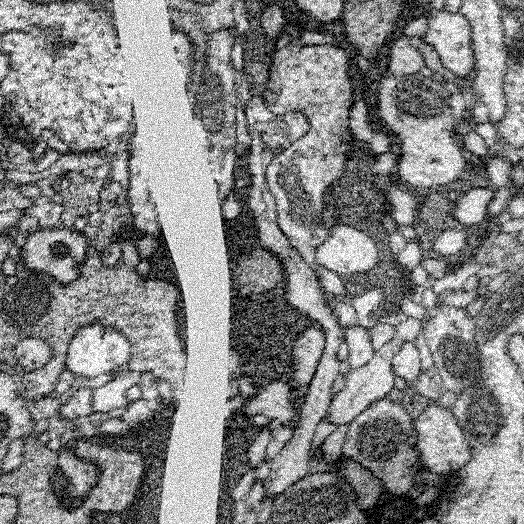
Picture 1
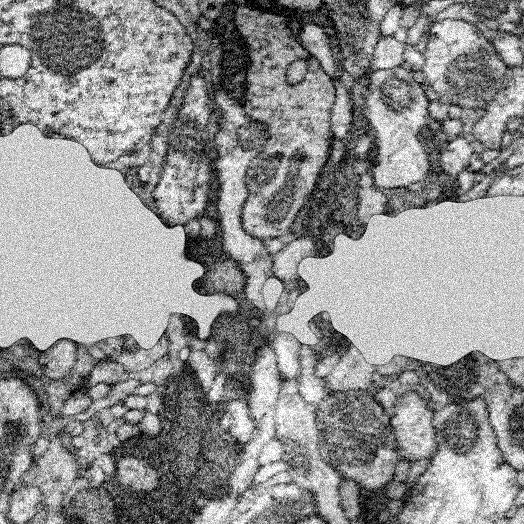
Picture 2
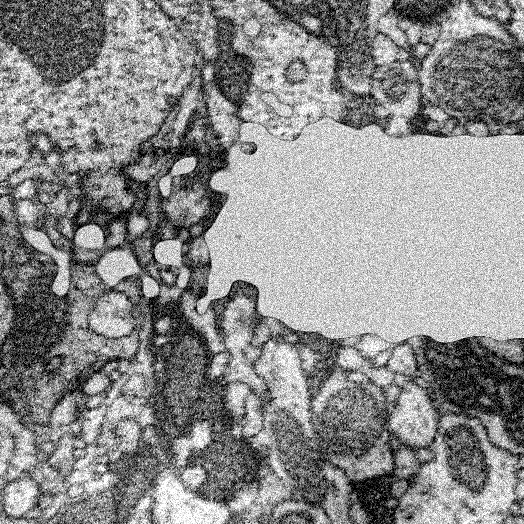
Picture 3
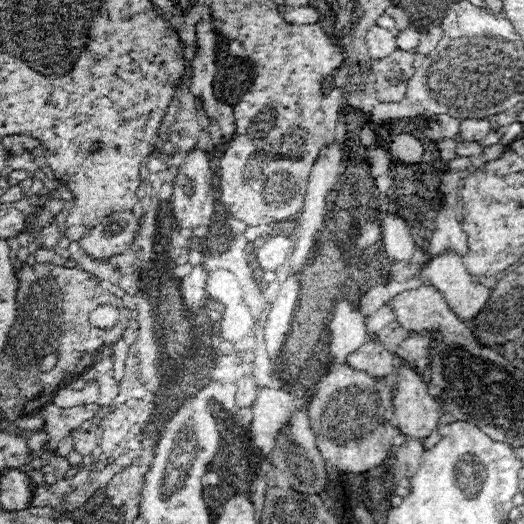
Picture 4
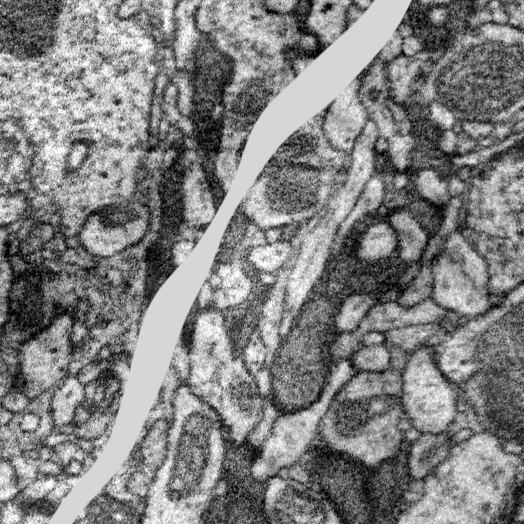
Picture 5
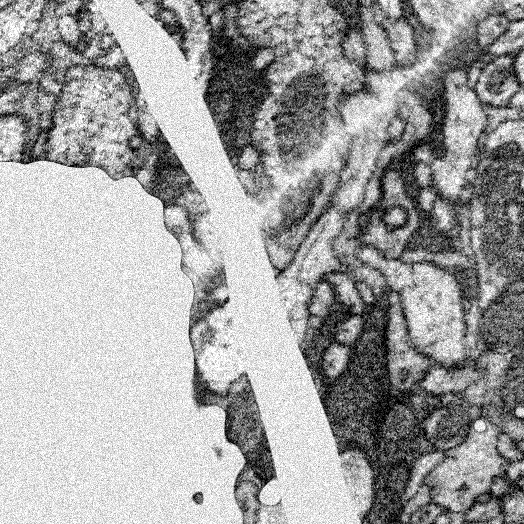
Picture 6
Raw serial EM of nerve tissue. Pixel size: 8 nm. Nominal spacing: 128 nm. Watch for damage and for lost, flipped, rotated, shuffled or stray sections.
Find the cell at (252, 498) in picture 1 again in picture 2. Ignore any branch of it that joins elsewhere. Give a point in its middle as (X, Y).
(249, 459)

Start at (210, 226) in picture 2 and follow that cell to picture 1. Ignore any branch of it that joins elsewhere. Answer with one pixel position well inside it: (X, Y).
(232, 210)

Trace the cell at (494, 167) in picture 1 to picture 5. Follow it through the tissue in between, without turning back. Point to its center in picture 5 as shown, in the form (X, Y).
(445, 120)

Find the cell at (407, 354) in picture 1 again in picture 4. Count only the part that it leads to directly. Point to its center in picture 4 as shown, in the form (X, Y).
(416, 348)

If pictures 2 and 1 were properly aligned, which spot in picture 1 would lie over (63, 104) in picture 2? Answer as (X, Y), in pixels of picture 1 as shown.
(46, 106)

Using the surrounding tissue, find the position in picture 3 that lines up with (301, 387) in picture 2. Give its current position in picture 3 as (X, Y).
(301, 387)

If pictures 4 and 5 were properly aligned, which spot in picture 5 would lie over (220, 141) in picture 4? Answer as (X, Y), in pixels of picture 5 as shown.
(211, 135)

